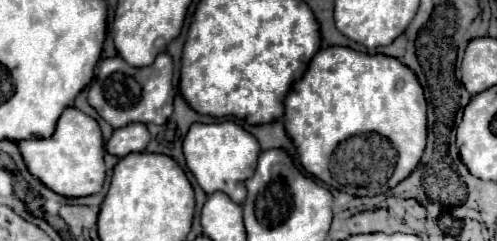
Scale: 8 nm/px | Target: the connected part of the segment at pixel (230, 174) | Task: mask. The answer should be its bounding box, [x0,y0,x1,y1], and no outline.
[184,120,260,204]

